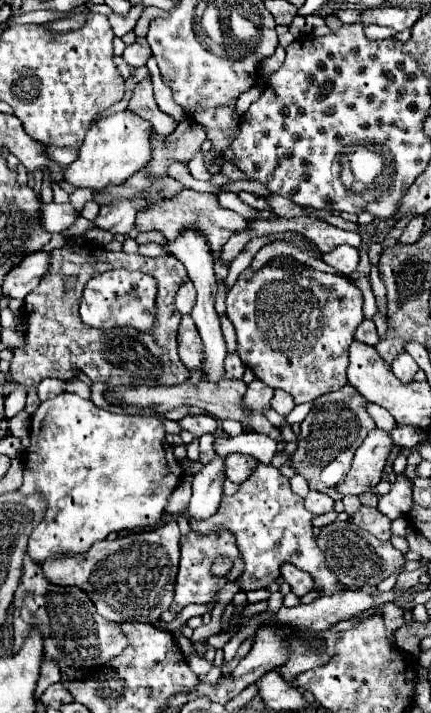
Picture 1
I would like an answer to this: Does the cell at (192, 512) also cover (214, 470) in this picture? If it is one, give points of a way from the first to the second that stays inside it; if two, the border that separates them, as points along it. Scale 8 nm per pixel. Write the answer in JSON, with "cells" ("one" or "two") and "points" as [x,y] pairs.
{"cells":"one","points":[[200,494]]}

